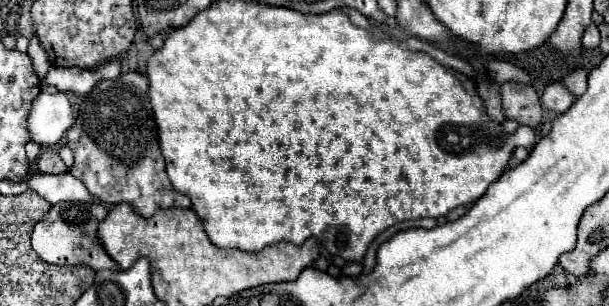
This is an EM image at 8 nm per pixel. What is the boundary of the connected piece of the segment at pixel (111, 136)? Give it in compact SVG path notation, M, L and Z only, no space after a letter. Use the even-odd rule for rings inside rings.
M139 71L123 73L117 81L101 81L91 89L75 125L67 131L67 145L75 155L71 175L83 181L93 199L111 205L125 201L143 217L151 217L157 207L191 207L191 199L179 195L165 173L147 87L147 77Z

